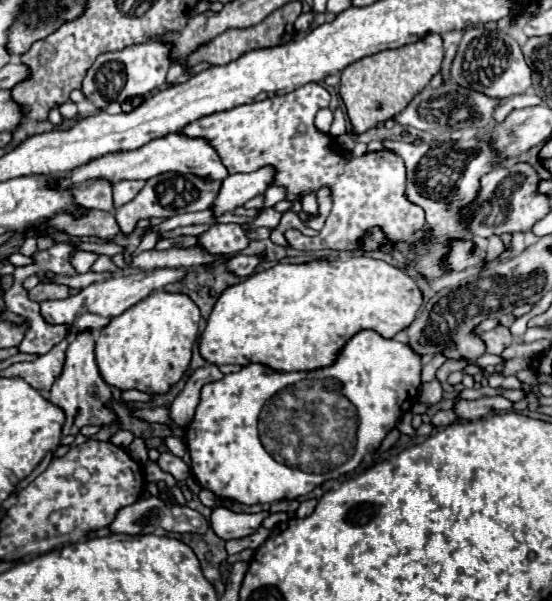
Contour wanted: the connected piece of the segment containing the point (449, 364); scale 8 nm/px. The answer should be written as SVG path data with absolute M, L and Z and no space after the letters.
M446 360L445 363L438 369L436 378L444 383L448 376L456 371L461 371L465 366L464 360Z

